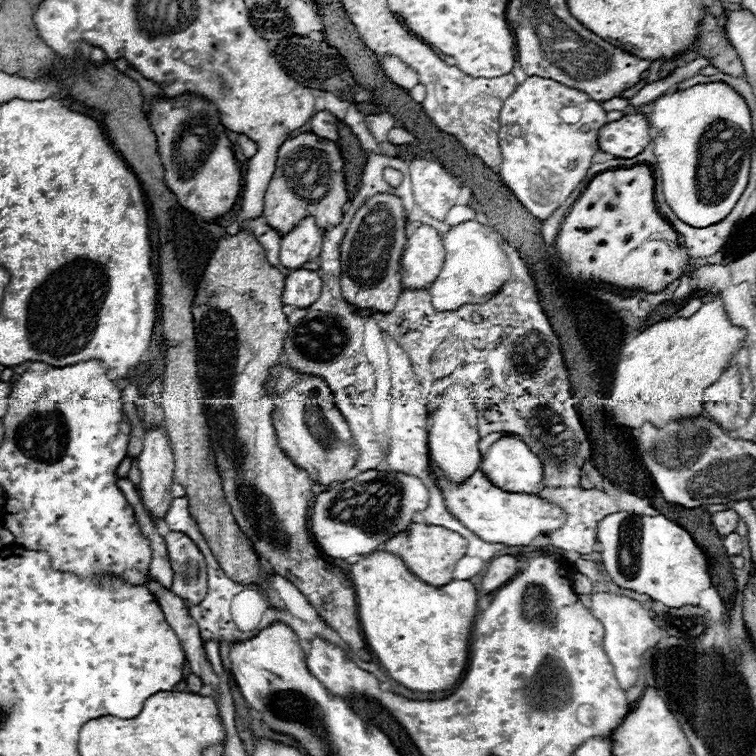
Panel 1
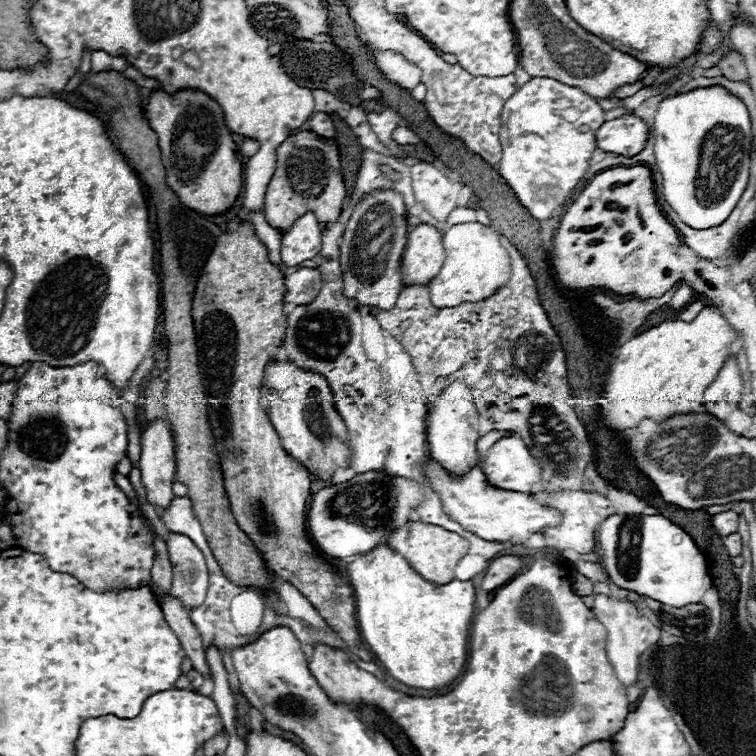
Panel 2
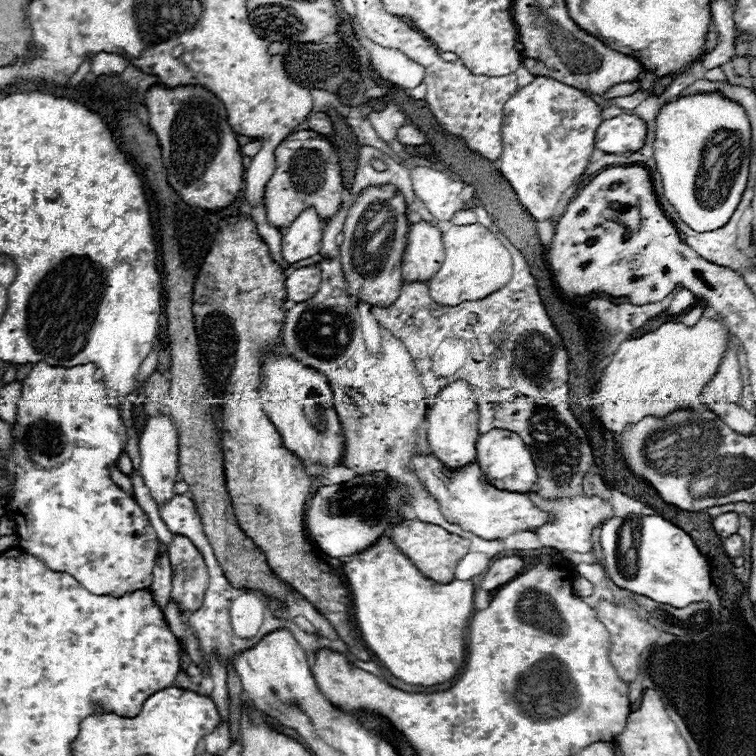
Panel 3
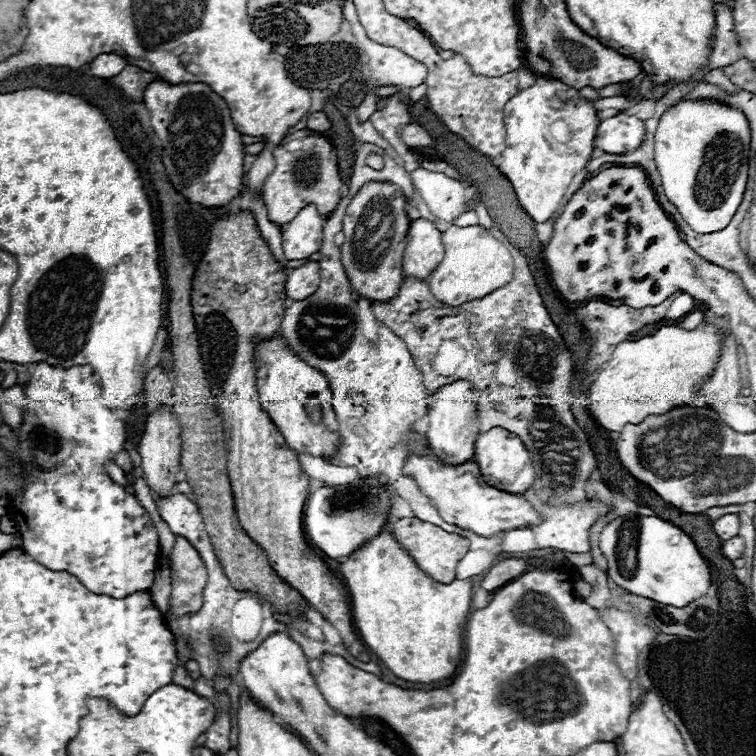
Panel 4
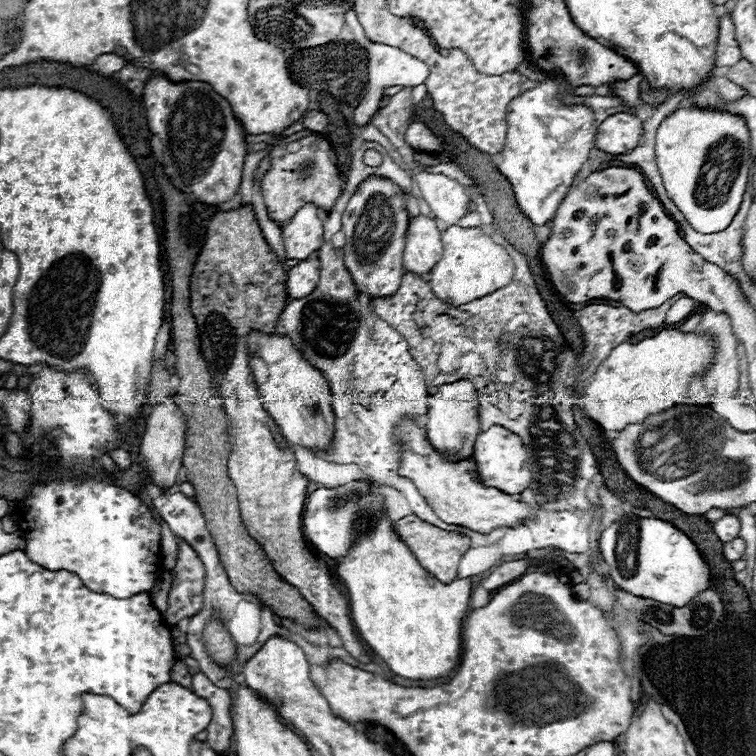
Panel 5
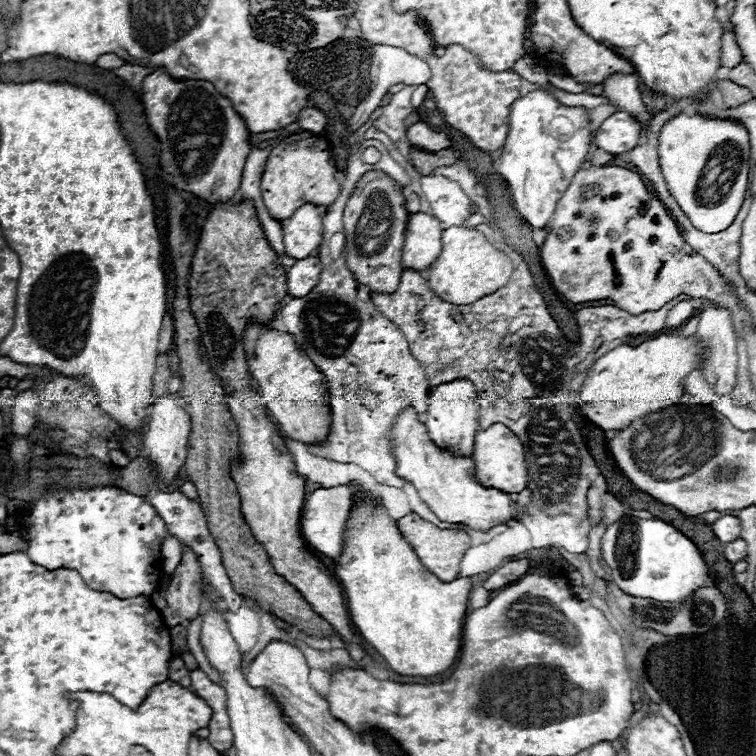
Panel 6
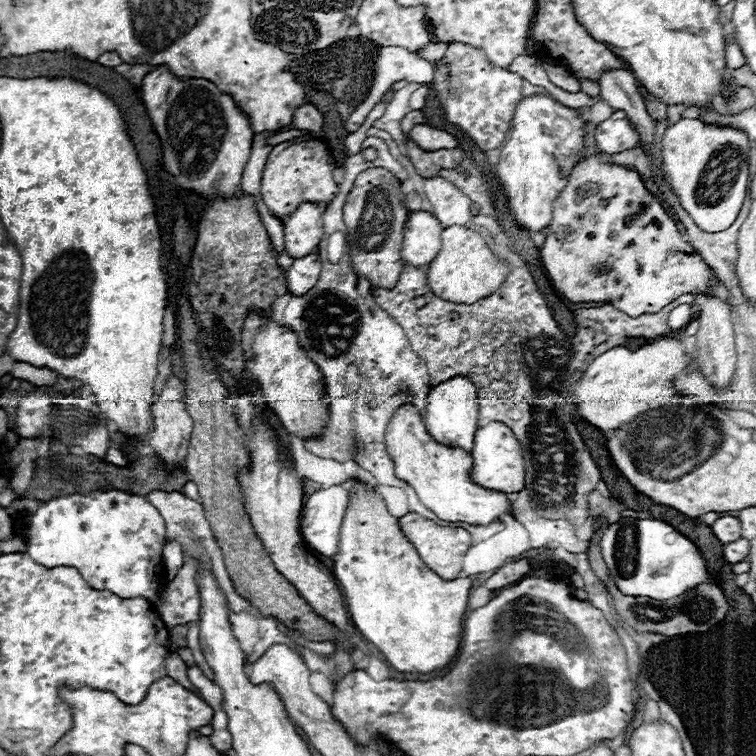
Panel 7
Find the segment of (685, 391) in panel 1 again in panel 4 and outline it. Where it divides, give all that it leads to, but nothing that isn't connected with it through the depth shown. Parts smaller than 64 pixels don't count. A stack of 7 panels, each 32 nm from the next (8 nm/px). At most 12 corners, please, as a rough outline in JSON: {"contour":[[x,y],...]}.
{"contour":[[666,324],[618,344],[586,400],[606,430],[692,402],[722,332]]}

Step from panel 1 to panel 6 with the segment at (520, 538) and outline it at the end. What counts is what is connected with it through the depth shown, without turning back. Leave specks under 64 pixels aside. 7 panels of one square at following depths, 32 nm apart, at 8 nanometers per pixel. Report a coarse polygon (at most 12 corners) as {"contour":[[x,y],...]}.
{"contour":[[398,416],[398,476],[450,524],[490,530],[526,512],[484,488],[472,458],[440,450]]}

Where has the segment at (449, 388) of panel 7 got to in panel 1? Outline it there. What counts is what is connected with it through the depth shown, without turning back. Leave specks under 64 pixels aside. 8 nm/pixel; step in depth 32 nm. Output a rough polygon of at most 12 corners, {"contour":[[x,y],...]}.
{"contour":[[454,386],[430,416],[430,460],[452,484],[482,462],[478,412]]}

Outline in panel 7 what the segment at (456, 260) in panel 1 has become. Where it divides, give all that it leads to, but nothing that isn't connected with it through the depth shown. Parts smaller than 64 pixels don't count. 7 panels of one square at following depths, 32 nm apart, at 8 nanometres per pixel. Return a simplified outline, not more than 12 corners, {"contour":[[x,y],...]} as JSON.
{"contour":[[466,226],[442,232],[426,280],[472,304],[504,284],[510,264]]}

